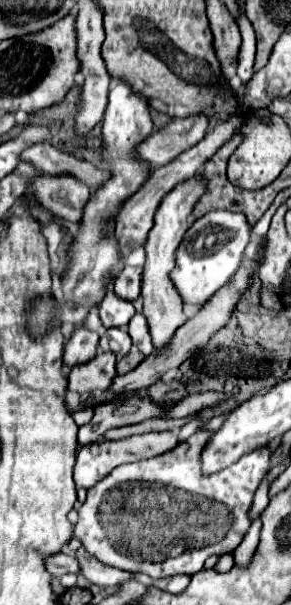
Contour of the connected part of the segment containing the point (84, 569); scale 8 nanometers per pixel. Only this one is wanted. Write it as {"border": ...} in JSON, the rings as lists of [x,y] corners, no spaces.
{"border":[[[83,547],[75,551],[75,559],[79,561],[79,575],[87,577],[91,583],[99,587],[119,587],[131,579],[131,573],[125,573],[125,571],[119,571],[115,567],[101,563],[93,555],[89,555]]]}

